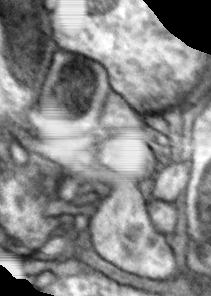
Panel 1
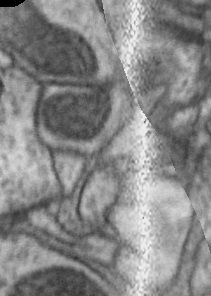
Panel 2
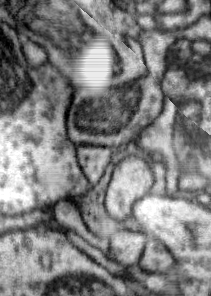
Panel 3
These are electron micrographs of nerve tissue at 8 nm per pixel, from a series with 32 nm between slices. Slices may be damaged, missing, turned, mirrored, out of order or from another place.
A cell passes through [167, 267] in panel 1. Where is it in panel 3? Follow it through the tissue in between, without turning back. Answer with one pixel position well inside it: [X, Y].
[192, 230]

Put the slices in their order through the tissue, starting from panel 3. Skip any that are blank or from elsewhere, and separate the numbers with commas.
3, 2, 1

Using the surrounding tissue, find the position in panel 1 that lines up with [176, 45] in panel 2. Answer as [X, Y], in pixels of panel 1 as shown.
[7, 195]

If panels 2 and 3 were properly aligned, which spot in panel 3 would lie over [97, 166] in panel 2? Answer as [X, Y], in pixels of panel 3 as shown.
[126, 158]

